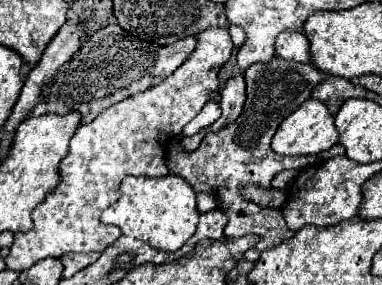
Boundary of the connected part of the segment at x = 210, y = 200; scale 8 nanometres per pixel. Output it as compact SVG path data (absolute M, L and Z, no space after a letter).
M204 192L196 193L197 209L200 213L207 213L217 208L217 201L214 196Z

